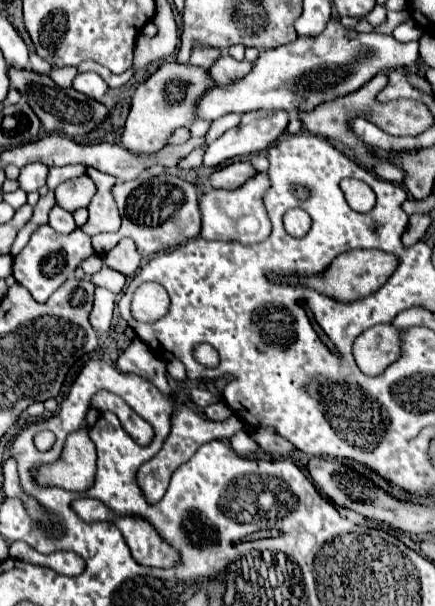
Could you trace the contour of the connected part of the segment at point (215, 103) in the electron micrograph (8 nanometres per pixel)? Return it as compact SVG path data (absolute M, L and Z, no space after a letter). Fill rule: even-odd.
M331 19L325 31L317 37L299 37L295 43L263 51L253 71L235 83L211 87L197 105L199 119L215 121L227 113L255 109L283 109L287 113L311 111L319 103L333 101L351 91L357 91L373 75L395 67L411 67L419 57L419 41L401 43L393 35L355 33L345 29L339 19Z

